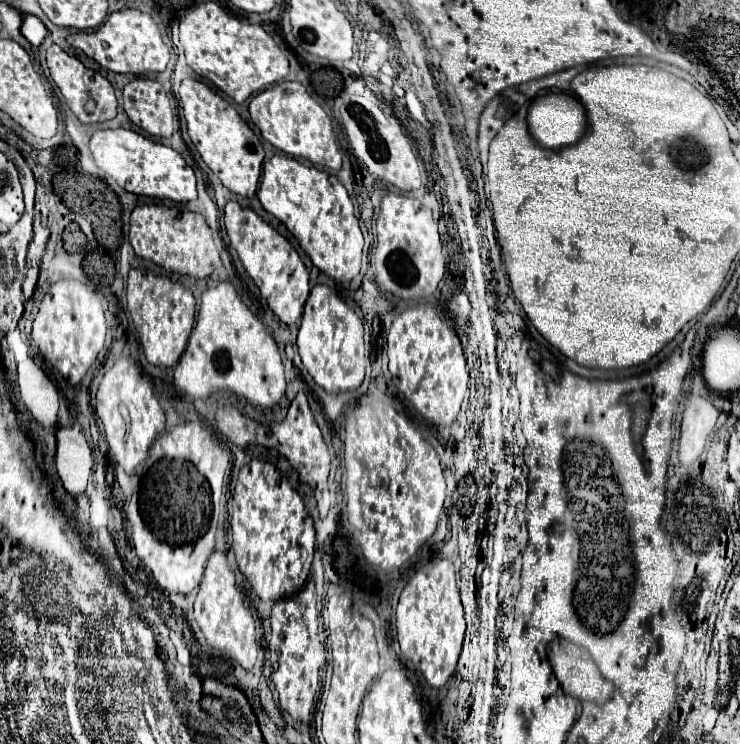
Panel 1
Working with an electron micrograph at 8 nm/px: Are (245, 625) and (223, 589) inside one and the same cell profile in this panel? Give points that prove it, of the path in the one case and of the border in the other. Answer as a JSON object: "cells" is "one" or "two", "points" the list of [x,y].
{"cells":"one","points":[[236,599]]}

